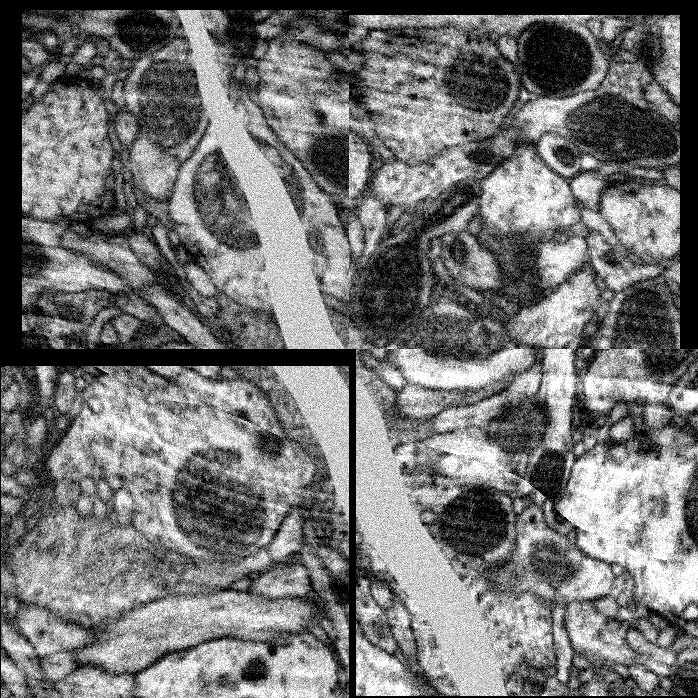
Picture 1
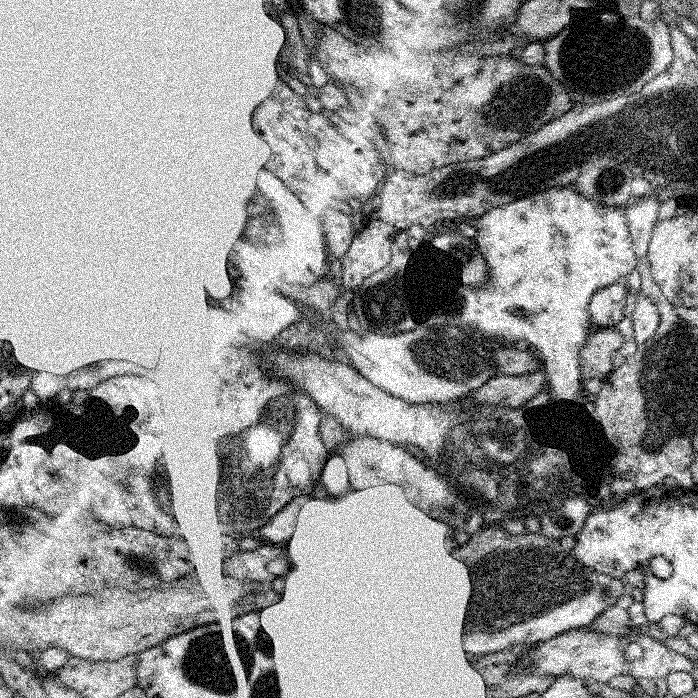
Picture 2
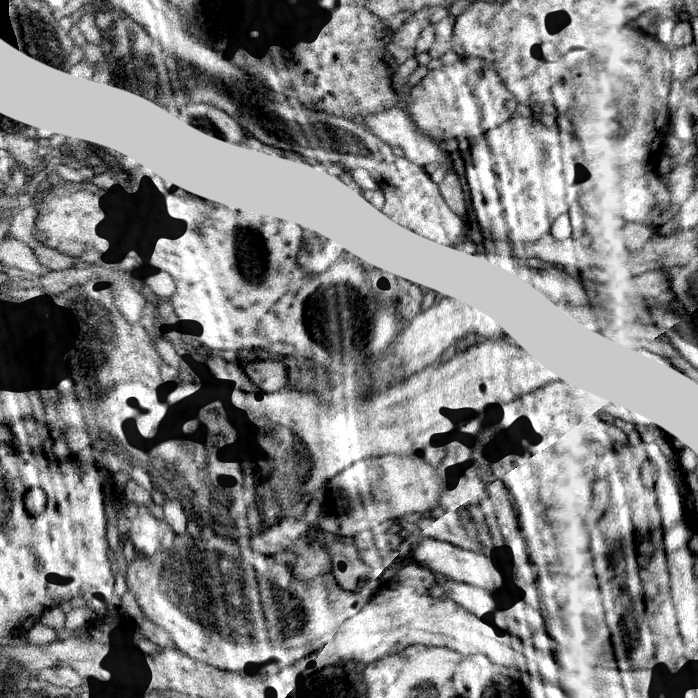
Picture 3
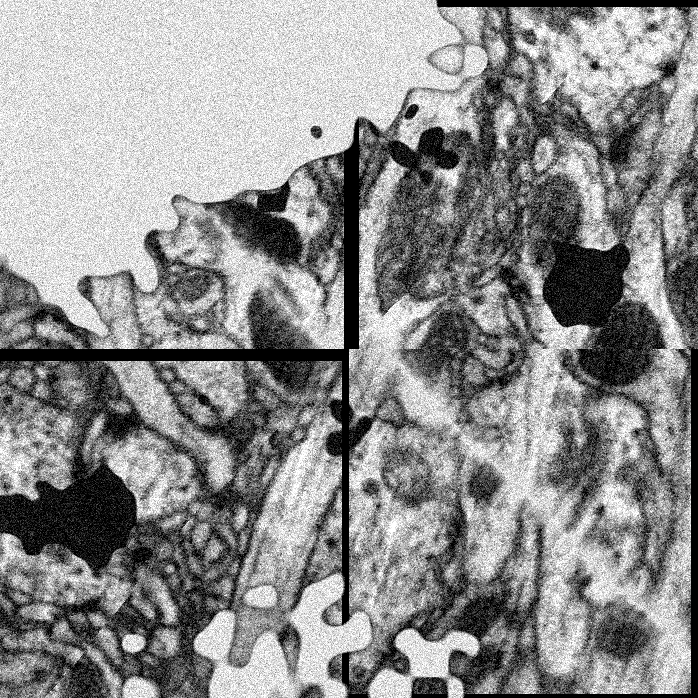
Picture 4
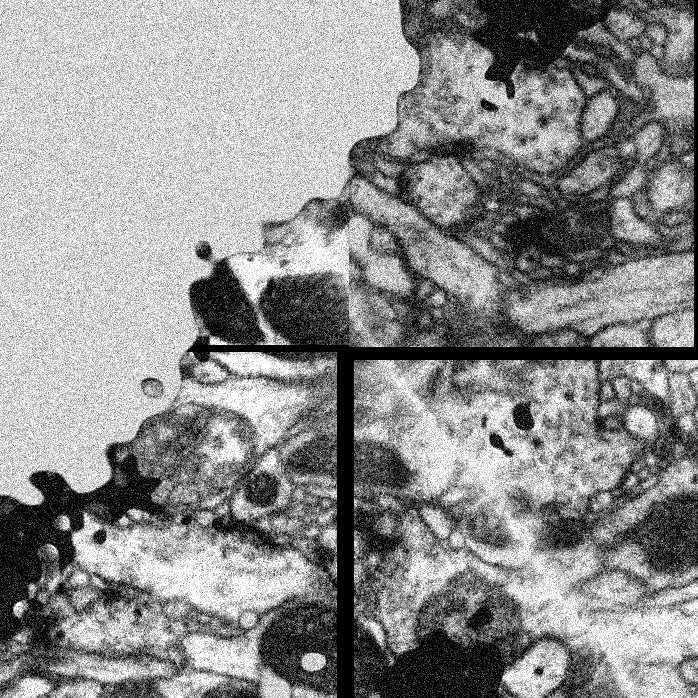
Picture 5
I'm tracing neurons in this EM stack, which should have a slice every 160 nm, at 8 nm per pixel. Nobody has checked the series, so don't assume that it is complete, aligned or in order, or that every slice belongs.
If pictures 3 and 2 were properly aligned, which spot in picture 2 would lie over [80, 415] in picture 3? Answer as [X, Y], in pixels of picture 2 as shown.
[669, 459]

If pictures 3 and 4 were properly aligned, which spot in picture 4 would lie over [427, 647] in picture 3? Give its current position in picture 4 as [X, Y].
[568, 425]

